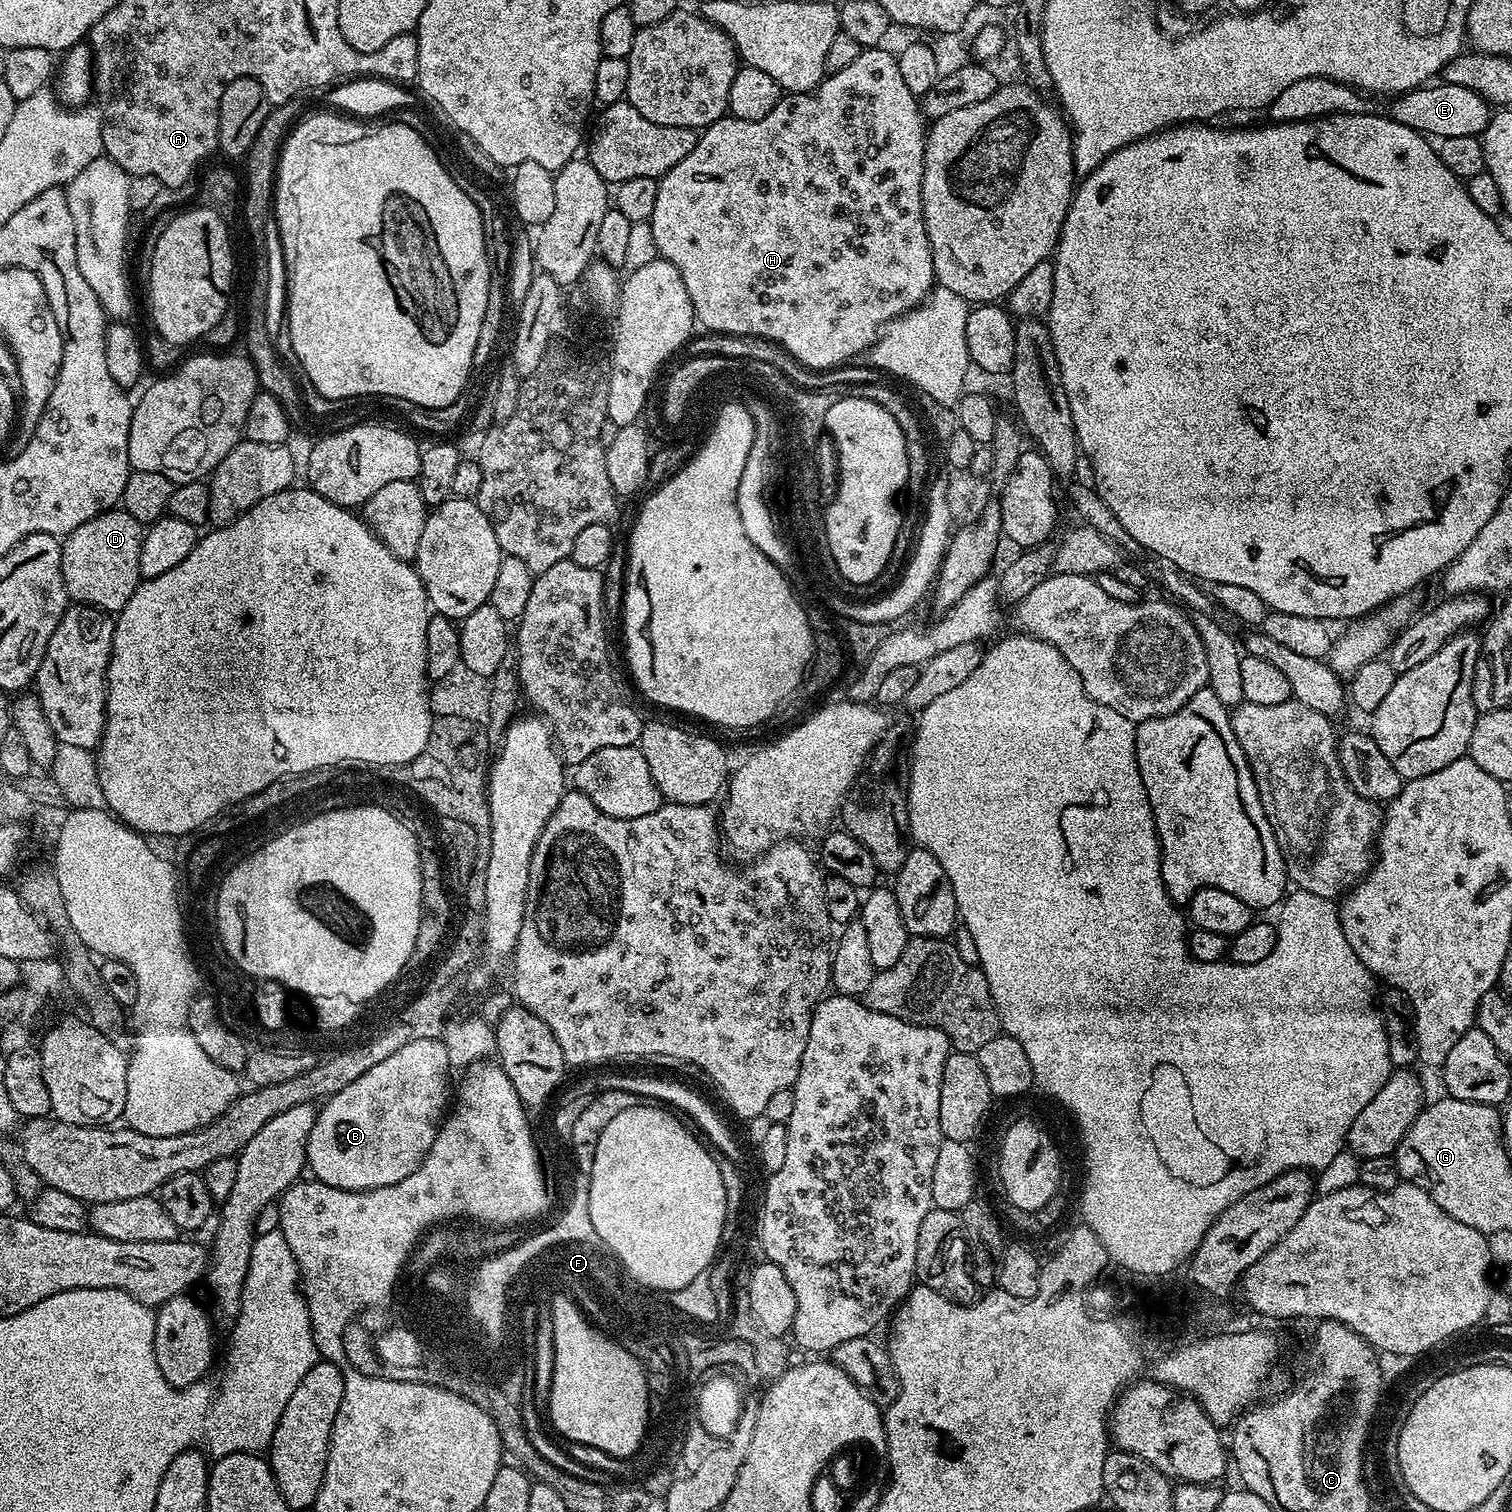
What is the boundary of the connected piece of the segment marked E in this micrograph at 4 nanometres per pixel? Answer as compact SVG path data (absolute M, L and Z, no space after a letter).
M1432 82L1427 86L1397 95L1395 99L1396 122L1402 122L1402 126L1410 126L1410 130L1428 138L1436 136L1435 138L1444 140L1455 137L1479 137L1490 119L1488 101L1474 94L1474 90L1466 90L1466 86L1457 84Z

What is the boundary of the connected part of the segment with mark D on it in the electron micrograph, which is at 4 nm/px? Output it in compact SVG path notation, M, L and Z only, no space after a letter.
M109 510L99 512L90 522L82 522L78 530L63 537L62 550L62 578L68 591L69 601L86 604L99 608L105 614L121 612L130 602L130 594L141 582L140 559L142 558L142 542L144 541L145 525L138 522L129 512L123 510Z

